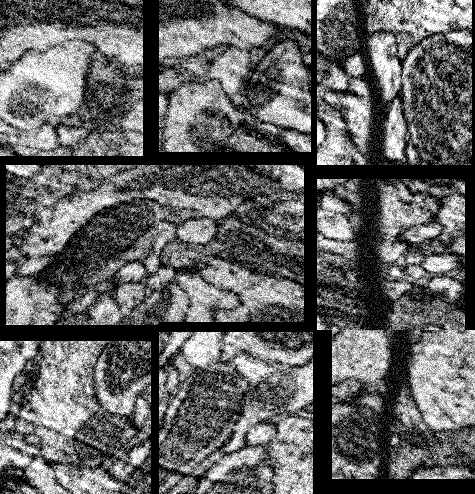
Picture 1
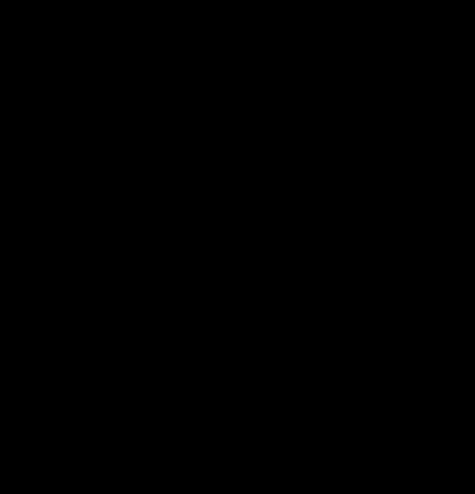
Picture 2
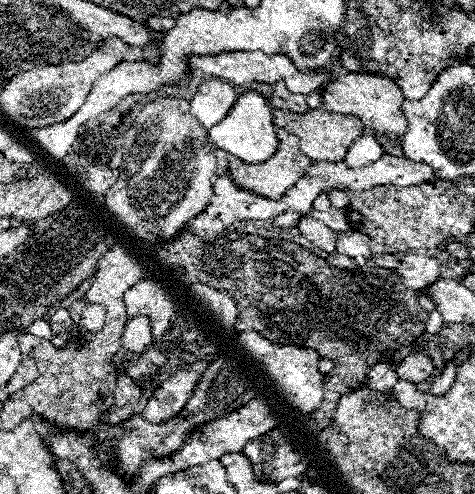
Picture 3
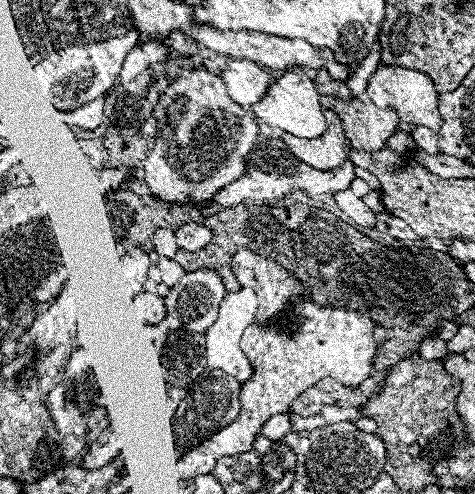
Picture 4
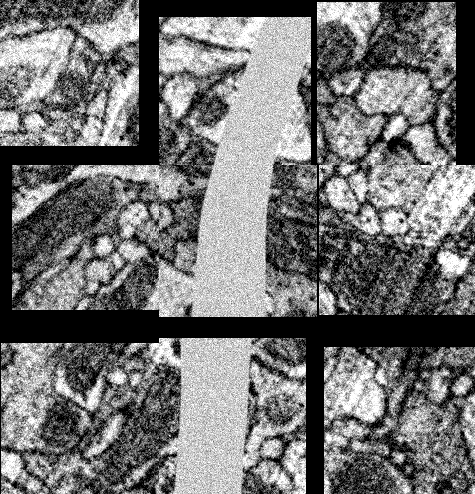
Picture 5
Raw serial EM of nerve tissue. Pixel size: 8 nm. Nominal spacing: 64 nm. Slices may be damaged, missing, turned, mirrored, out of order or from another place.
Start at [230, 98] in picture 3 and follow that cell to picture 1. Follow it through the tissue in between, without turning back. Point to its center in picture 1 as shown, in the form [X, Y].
[235, 67]

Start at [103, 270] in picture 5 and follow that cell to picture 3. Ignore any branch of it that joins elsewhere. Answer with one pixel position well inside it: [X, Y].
[189, 333]

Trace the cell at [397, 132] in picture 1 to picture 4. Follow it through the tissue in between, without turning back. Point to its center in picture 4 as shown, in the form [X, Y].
[426, 140]

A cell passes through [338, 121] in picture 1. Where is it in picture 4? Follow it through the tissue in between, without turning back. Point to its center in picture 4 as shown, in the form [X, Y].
[327, 152]

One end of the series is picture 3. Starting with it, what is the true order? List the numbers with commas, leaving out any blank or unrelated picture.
3, 4, 5, 1

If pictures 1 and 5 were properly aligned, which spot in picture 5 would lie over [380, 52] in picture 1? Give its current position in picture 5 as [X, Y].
[416, 78]

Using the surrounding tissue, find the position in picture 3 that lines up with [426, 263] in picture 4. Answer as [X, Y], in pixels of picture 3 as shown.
[376, 285]

